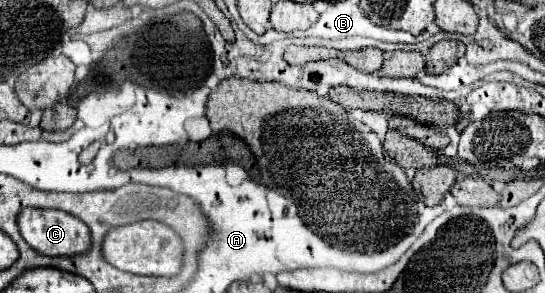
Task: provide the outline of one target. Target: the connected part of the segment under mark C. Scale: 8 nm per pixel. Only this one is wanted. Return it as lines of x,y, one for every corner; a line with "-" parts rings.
25,207
19,211
17,217
17,227
21,237
25,239
25,243
29,247
33,247
37,253
43,255
63,255
63,257
71,257
71,255
79,255
85,253
91,245
91,237
89,237
89,229
83,221
79,221
77,217
65,213
65,211
57,211
57,209
37,209
37,207

